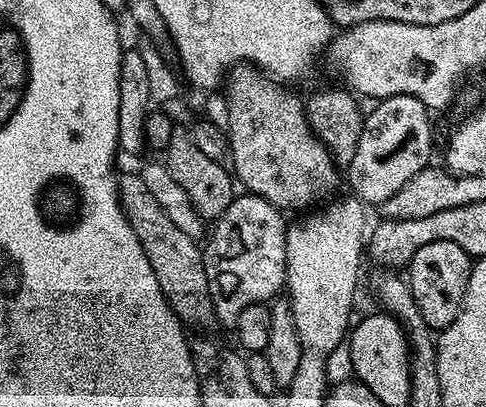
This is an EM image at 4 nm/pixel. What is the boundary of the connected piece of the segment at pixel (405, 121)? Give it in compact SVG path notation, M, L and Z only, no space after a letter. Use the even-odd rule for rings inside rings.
M399 94L379 99L373 106L376 107L367 111L364 120L358 152L354 152L354 160L346 168L346 182L352 185L351 193L364 204L379 204L390 200L390 196L394 196L394 192L398 192L398 188L410 180L410 176L429 165L431 158L428 157L432 154L432 122L428 119L430 114L418 99L409 94Z

